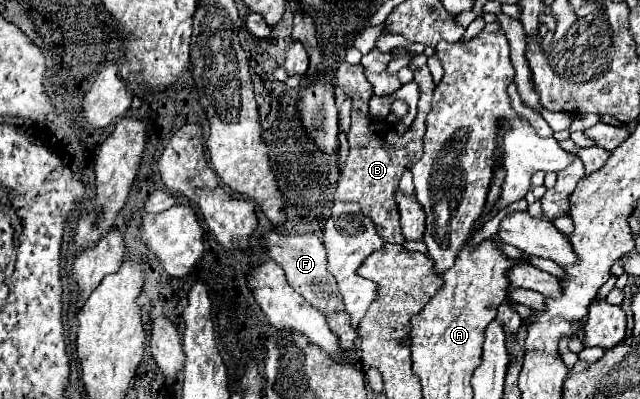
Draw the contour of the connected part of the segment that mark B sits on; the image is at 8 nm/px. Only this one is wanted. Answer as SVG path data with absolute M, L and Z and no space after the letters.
M395 48L391 52L393 52L393 58L411 56L409 68L413 70L415 82L419 84L419 92L421 92L417 118L407 128L407 132L399 134L393 124L385 122L383 118L371 116L369 100L373 96L373 86L365 78L365 68L361 68L361 64L341 62L341 66L337 68L337 84L353 100L353 112L351 112L351 130L347 134L349 154L347 154L347 160L345 160L343 168L341 168L341 178L337 182L335 196L341 202L359 204L363 214L367 214L375 222L375 226L377 226L379 234L385 238L385 242L403 244L405 238L403 238L401 226L399 226L399 210L397 210L397 202L395 202L395 190L399 186L399 178L403 176L403 172L407 168L411 168L423 154L425 118L427 118L427 114L431 110L431 96L433 96L435 82L431 78L429 68L427 68L427 56L425 54L411 54L405 48Z

